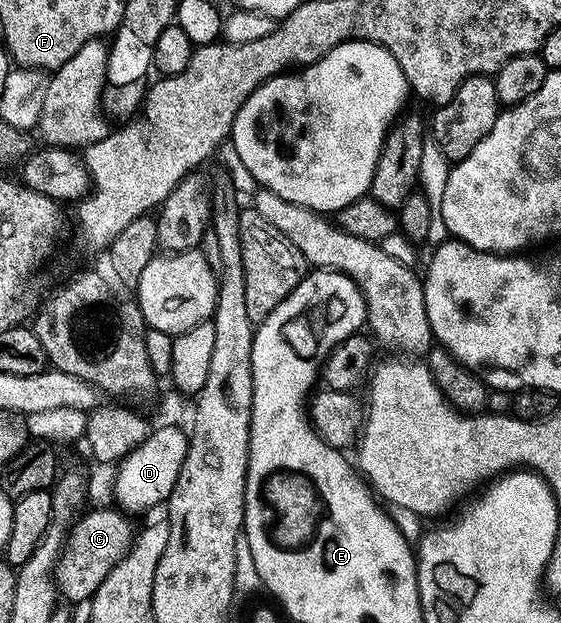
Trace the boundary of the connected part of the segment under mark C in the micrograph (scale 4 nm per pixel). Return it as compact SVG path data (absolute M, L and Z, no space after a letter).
M98 507L88 512L83 519L81 516L71 526L62 548L62 556L54 564L54 583L58 587L58 594L71 604L82 603L85 599L86 602L93 600L104 579L125 557L135 539L136 527L130 524L131 516L110 507Z

